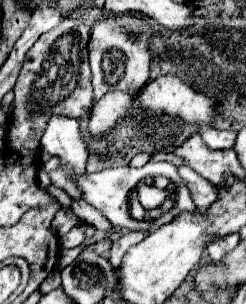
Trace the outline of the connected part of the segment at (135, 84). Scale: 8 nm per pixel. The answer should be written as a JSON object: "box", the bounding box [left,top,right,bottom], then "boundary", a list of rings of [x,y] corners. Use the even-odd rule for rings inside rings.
{"box":[89,16,153,104],"boundary":[[[121,16],[121,18],[109,18],[109,20],[99,20],[95,22],[93,30],[91,30],[91,38],[89,38],[89,60],[91,60],[91,70],[93,70],[93,104],[103,98],[107,92],[111,90],[123,90],[129,92],[131,96],[135,96],[149,78],[149,34],[153,32],[151,26],[147,22],[143,22],[141,18],[133,18],[133,16]],[[109,50],[119,50],[123,54],[123,76],[117,84],[107,84],[105,82],[105,72],[103,72],[103,58]]]}

